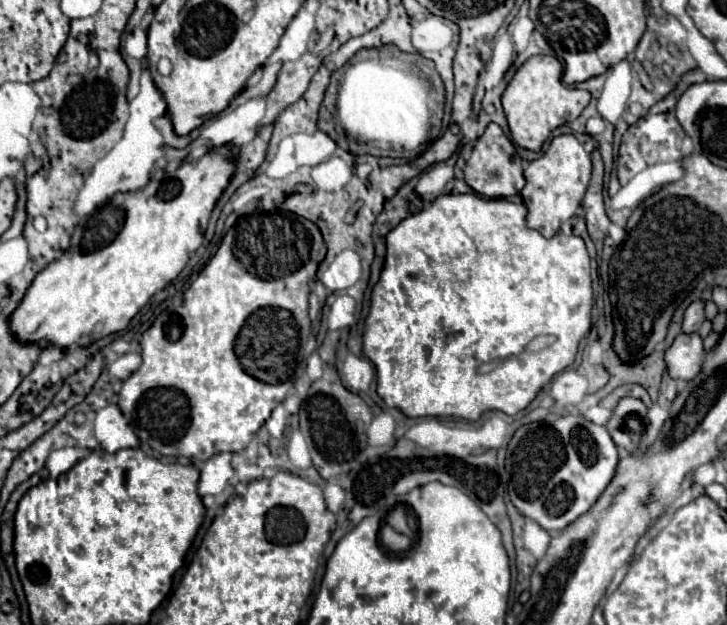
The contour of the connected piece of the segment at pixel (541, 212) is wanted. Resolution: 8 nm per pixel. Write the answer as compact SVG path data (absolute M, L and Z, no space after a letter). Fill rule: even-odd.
M573 135L555 137L549 149L543 153L543 157L527 163L525 167L527 183L521 189L521 197L525 207L529 209L527 225L531 229L537 229L547 239L553 237L559 231L559 227L565 221L569 221L581 207L589 179L591 179L591 157L583 149L583 145Z

